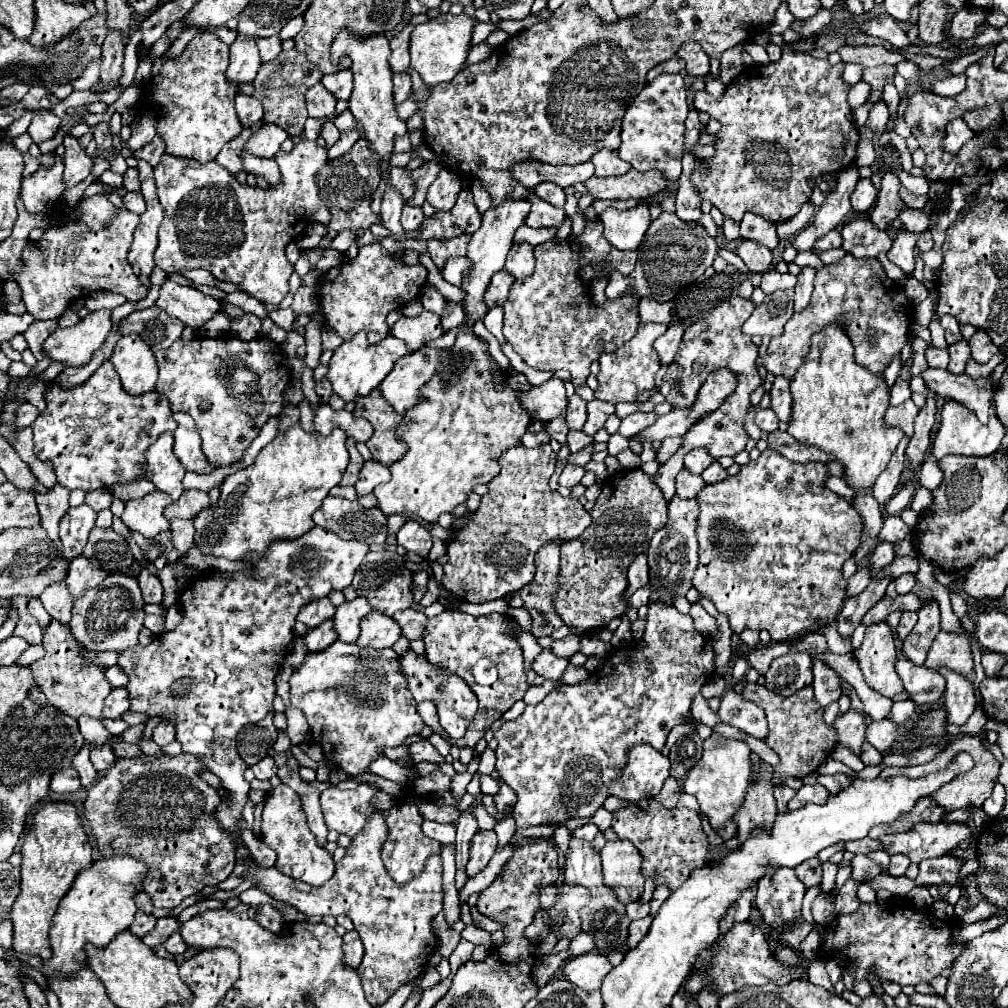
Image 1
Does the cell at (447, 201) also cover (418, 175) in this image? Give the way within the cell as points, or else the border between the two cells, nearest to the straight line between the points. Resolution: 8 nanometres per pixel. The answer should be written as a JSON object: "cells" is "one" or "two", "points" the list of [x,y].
{"cells":"two","points":[[427,201],[426,195],[428,189],[430,188],[430,185],[436,180],[438,173],[441,171],[440,165]]}

